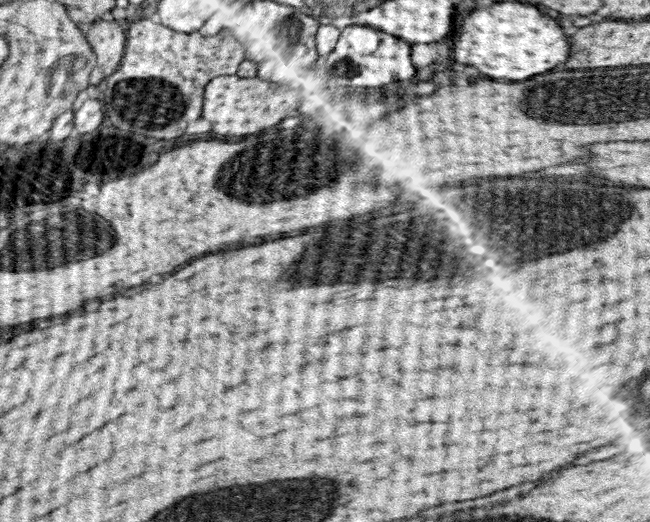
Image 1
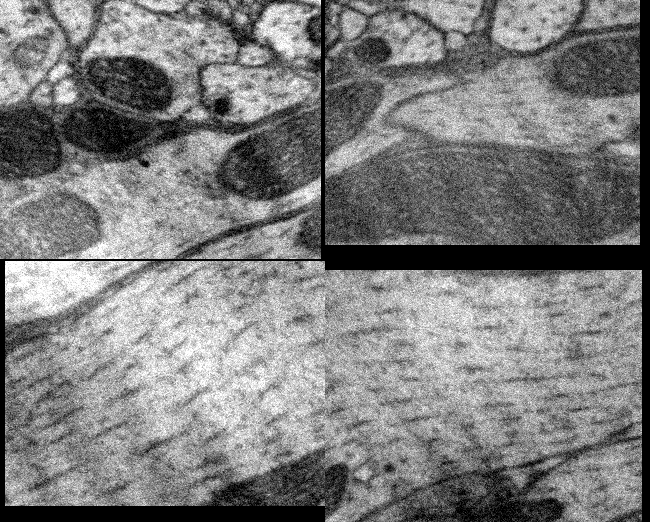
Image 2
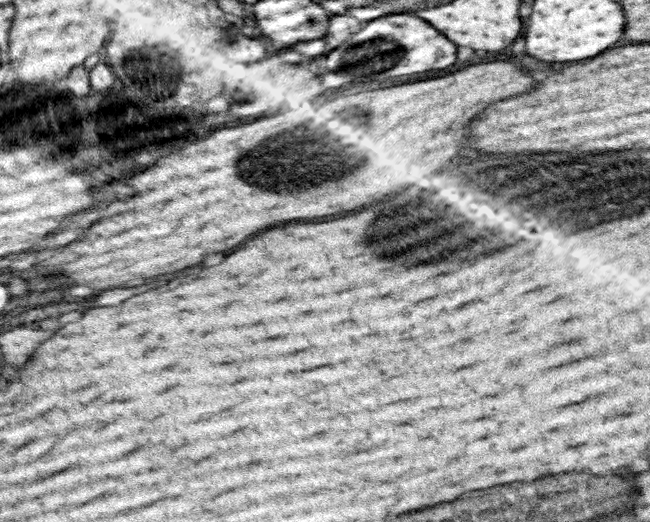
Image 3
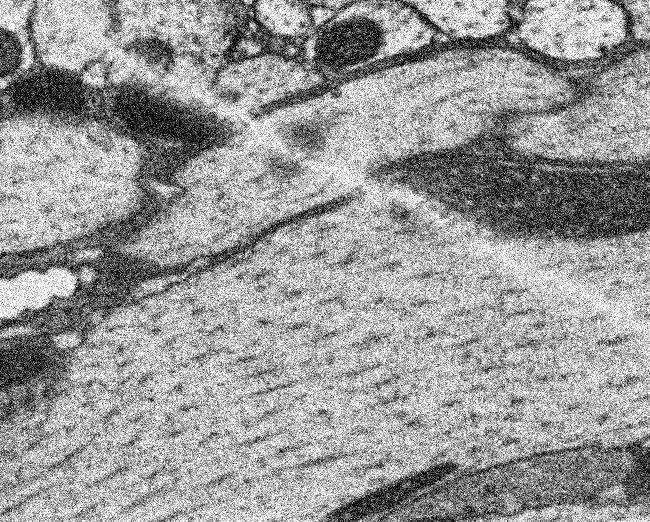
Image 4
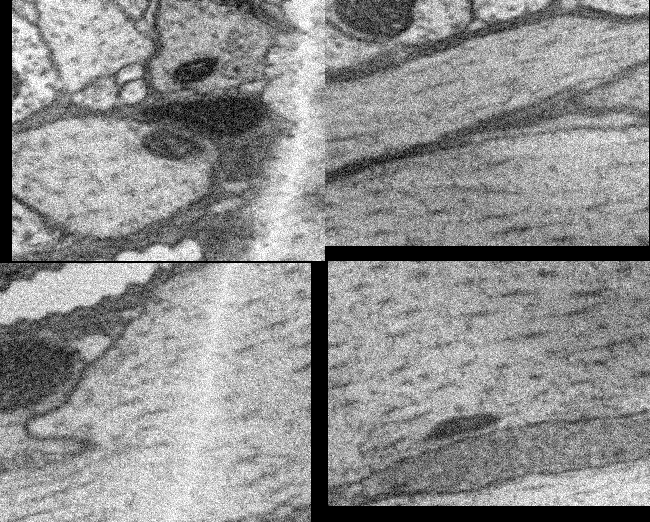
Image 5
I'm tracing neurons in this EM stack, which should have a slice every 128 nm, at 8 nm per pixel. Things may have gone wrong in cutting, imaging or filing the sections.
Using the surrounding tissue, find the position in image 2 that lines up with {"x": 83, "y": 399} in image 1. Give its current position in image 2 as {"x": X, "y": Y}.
{"x": 88, "y": 392}

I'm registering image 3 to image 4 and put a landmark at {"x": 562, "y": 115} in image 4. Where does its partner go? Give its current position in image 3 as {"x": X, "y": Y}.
{"x": 563, "y": 106}

